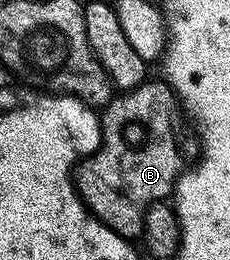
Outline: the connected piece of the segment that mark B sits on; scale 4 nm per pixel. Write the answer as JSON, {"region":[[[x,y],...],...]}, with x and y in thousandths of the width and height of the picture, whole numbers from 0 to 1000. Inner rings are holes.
{"region":[[[639,312],[617,335],[513,362],[452,415],[435,446],[439,565],[365,615],[326,662],[335,742],[387,815],[565,927],[609,923],[626,908],[630,827],[683,785],[713,785],[757,762],[770,696],[796,669],[787,550],[770,538],[770,454],[796,442],[796,415],[730,315],[665,315]]]}

